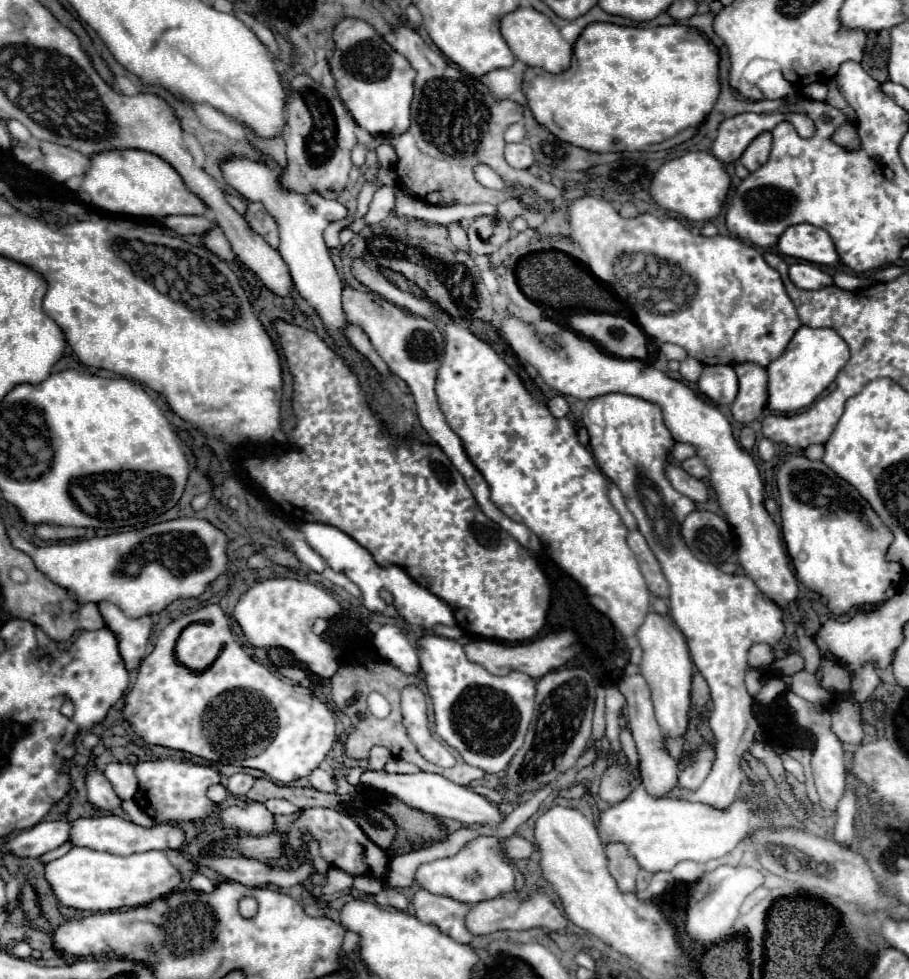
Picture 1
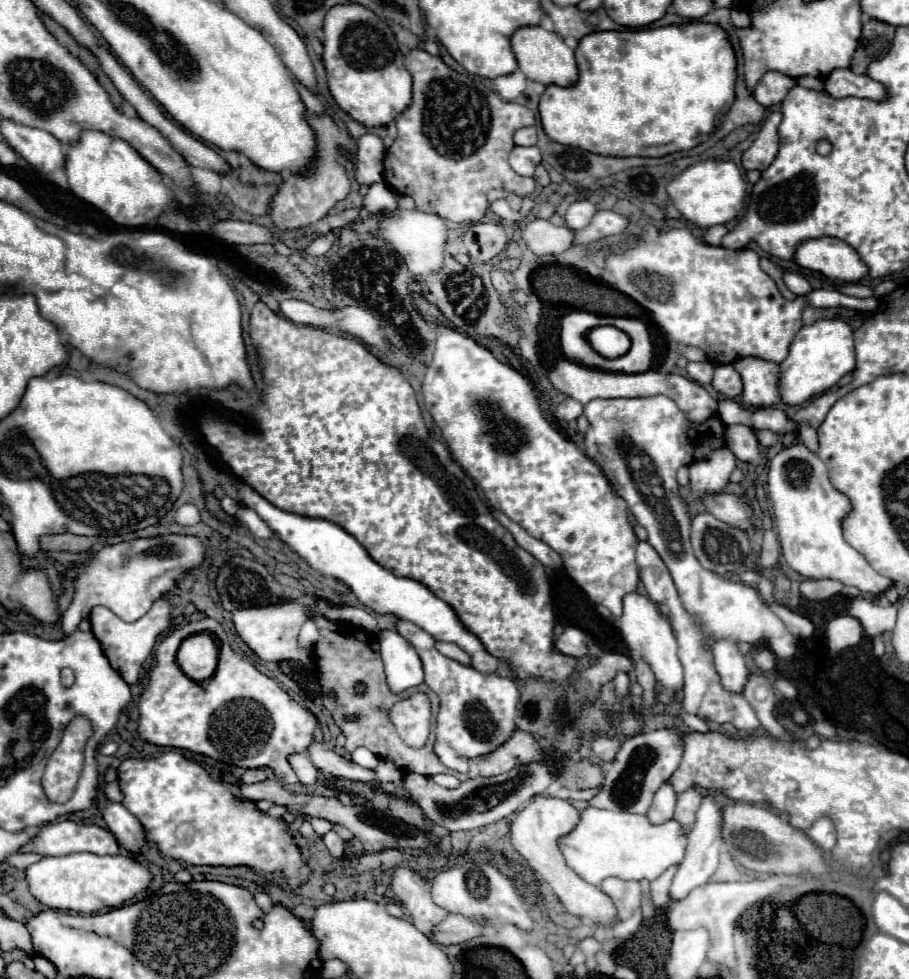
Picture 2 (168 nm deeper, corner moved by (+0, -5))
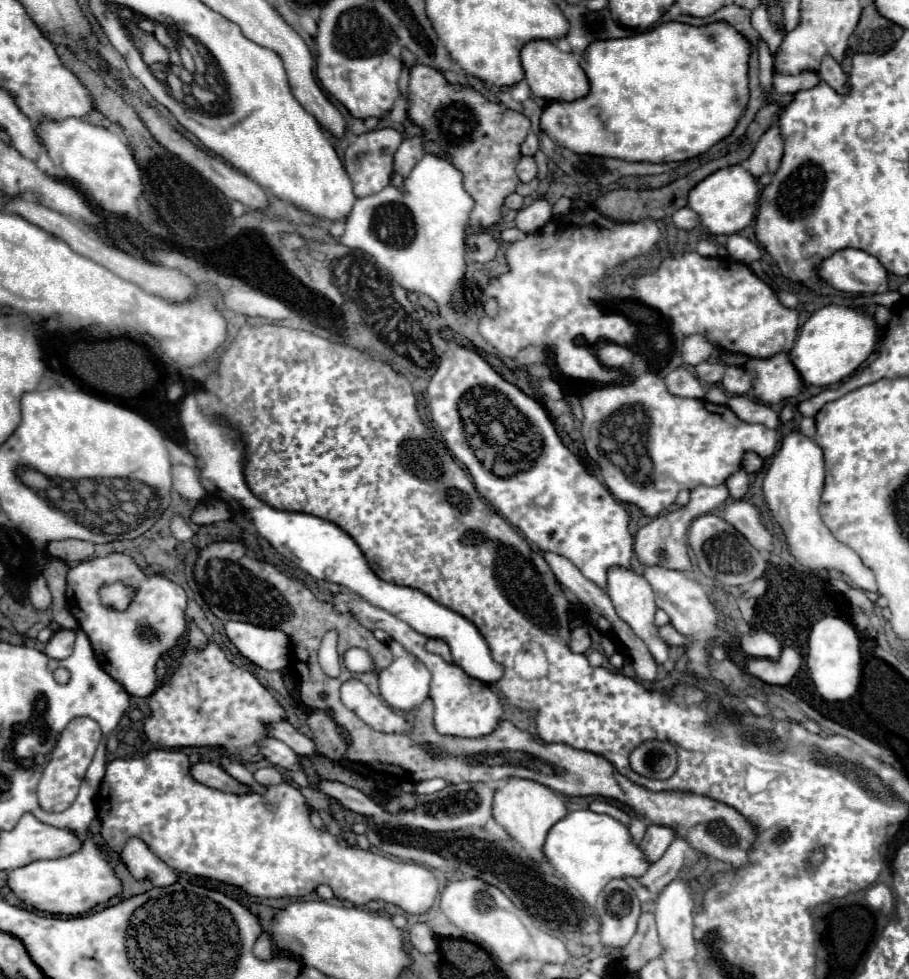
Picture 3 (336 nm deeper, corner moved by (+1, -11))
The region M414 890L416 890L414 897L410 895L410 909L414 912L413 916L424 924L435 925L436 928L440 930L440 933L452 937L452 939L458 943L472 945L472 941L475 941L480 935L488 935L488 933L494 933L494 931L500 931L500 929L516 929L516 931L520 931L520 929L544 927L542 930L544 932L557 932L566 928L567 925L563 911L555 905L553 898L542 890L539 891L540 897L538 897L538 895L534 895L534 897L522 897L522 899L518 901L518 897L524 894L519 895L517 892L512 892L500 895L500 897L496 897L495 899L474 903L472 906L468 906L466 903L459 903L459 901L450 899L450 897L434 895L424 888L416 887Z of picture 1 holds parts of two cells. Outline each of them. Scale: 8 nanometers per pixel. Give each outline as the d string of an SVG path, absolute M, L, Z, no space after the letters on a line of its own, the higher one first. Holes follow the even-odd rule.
M416 887L414 890L414 897L410 895L410 909L418 921L435 925L440 933L452 937L458 943L472 945L476 936L465 927L465 916L470 910L468 904L434 895L424 888Z
M540 890L540 897L534 895L534 897L522 897L518 901L518 897L523 896L519 895L517 892L507 893L496 897L495 899L489 899L482 901L481 903L474 903L470 906L467 915L465 916L465 927L469 929L469 933L479 938L480 935L488 935L488 933L494 933L494 931L500 931L500 929L534 929L534 927L544 927L542 931L544 932L557 932L566 928L567 920L563 911L555 905L553 898L549 896L546 892Z

